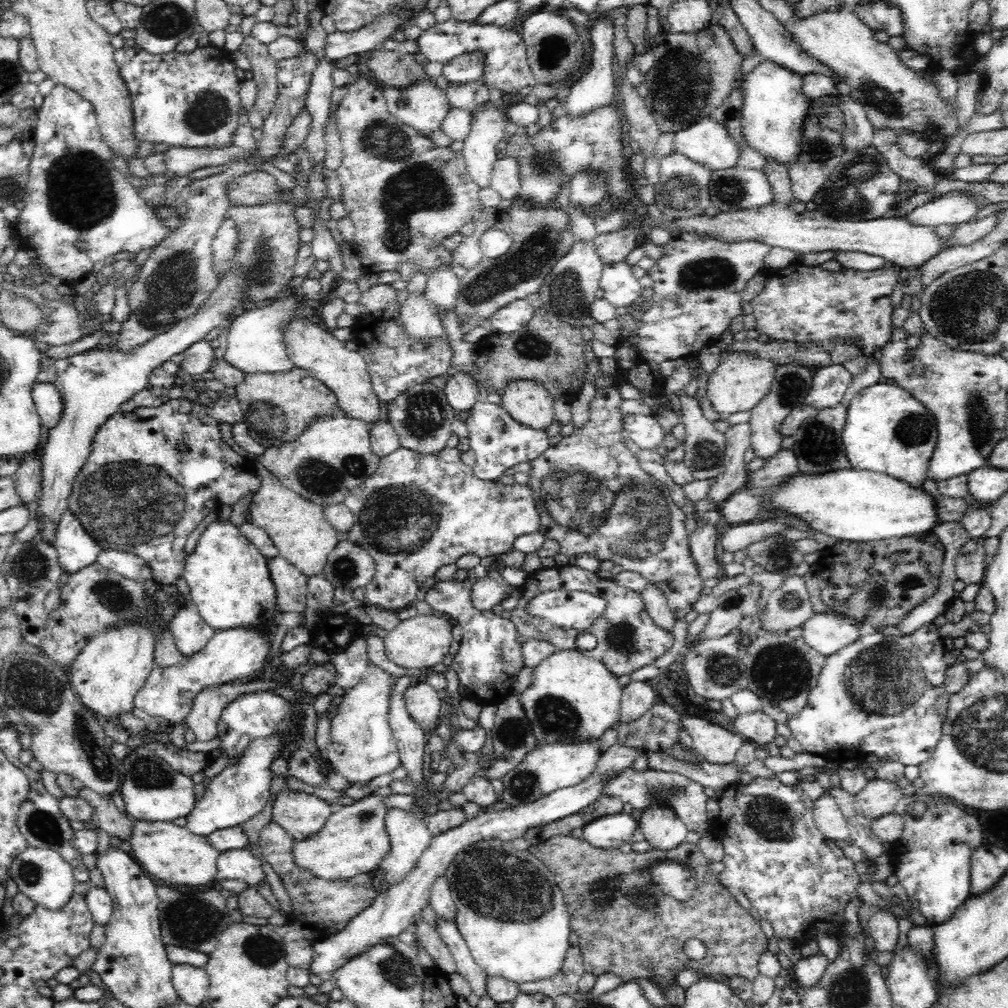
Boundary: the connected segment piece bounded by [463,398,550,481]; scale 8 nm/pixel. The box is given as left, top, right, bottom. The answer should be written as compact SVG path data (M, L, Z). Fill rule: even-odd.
M487 398L476 401L463 419L468 430L469 446L476 457L473 474L482 481L498 481L507 468L512 468L520 462L536 460L550 448L545 430L534 430L516 422L501 404L490 403Z

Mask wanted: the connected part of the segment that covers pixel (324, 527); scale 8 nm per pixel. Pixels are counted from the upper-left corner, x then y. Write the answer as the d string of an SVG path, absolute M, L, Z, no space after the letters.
M256 464L261 488L253 493L249 506L251 522L264 529L279 550L279 555L306 576L323 574L327 558L338 544L338 531L325 519L324 507L290 490L262 464Z

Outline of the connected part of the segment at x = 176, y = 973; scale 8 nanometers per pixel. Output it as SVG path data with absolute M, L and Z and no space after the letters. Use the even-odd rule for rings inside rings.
M178 964L172 968L172 983L180 1000L190 1006L200 1006L207 1000L209 990L208 973L204 967Z

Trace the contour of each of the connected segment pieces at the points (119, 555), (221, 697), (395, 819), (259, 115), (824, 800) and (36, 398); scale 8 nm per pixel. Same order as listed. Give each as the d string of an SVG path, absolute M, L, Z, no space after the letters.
M102 549L95 562L104 566L104 568L121 574L124 578L141 583L152 579L152 568L150 568L148 562L126 550Z
M254 677L251 680L252 686L246 686L245 681L234 681L199 693L194 698L191 712L186 716L186 729L193 730L200 742L215 739L224 708L242 694L262 691L262 682L254 682Z
M400 808L389 810L385 826L390 837L390 849L378 868L384 870L387 885L398 884L416 868L418 858L428 848L433 835L427 822Z
M251 34L243 38L239 50L250 60L250 70L257 88L256 102L247 112L247 123L254 129L261 128L278 96L277 62L270 56L268 45L262 44Z
M830 793L813 800L813 820L816 827L830 840L846 840L849 837L847 819Z
M36 382L32 386L32 400L35 402L44 431L54 428L62 420L64 399L54 383Z

